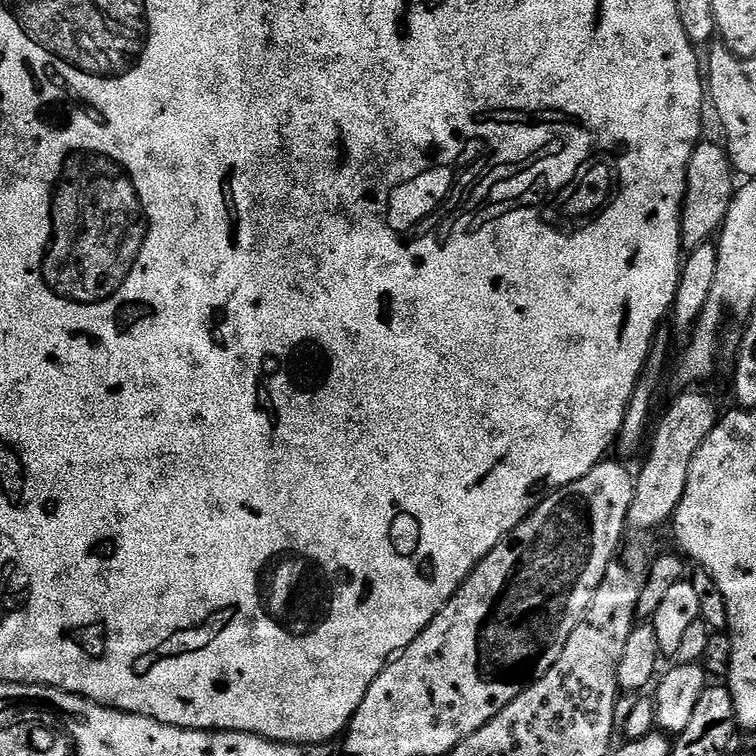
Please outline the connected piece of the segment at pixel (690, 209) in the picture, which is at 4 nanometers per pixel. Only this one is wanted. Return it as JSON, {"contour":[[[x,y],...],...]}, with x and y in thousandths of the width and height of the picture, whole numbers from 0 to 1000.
{"contour":[[[927,188],[921,192],[910,221],[910,239],[902,278],[902,324],[906,329],[927,328],[956,302],[971,258],[968,233],[971,234],[968,212],[956,189]]]}

